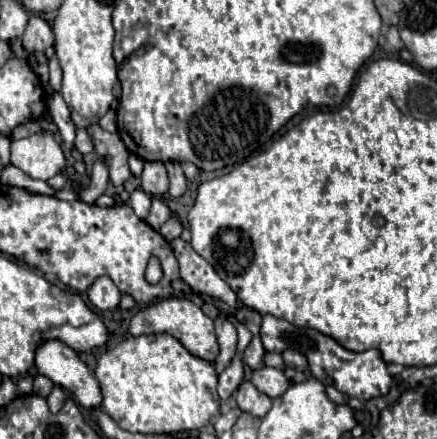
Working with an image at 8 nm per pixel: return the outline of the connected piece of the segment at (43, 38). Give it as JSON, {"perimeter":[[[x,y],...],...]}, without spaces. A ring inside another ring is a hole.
{"perimeter":[[[32,16],[28,20],[26,32],[24,32],[24,48],[26,52],[44,52],[48,46],[54,44],[54,36],[52,30],[48,26],[46,20],[42,20],[40,16]]]}

